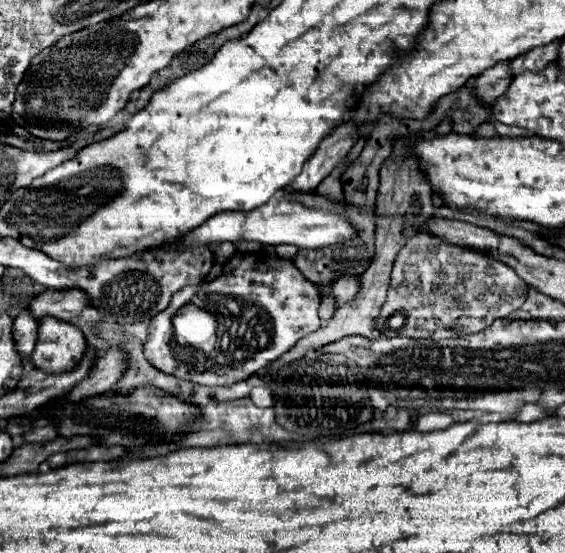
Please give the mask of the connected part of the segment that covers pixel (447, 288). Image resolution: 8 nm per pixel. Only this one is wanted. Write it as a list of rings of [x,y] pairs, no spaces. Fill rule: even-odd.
[[[418,232],[404,244],[404,248],[400,250],[394,262],[388,298],[378,316],[378,330],[388,338],[406,336],[406,338],[444,340],[444,338],[454,338],[458,334],[468,336],[486,330],[498,318],[508,318],[514,310],[518,310],[524,304],[526,296],[528,296],[528,284],[500,260],[486,256],[486,252],[478,252],[478,250],[474,252],[470,248],[446,244],[444,240],[438,240],[438,236],[430,232]],[[396,314],[404,318],[404,324],[398,330],[390,328],[388,322]]]

